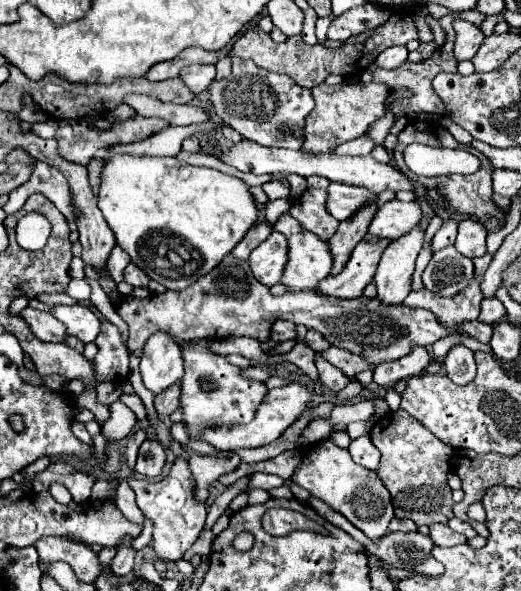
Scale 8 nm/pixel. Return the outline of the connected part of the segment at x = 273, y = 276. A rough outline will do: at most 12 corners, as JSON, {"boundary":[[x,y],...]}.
{"boundary":[[272,231],[248,257],[266,287],[280,283],[286,237]]}

